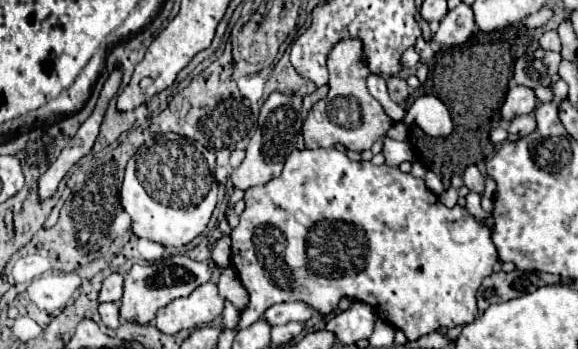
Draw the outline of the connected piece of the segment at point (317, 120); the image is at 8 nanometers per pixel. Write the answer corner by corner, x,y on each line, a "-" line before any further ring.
340,41
338,45
332,47
328,55
328,71
330,71
330,91
328,95
318,101
304,125
304,141
308,147
334,147
336,143
342,143
346,149
352,151
364,151
370,149
378,139
382,139
388,129
394,125
394,121
386,115
384,107
368,93
366,89
366,77
368,77
368,67
364,65
362,59
362,45
360,41

